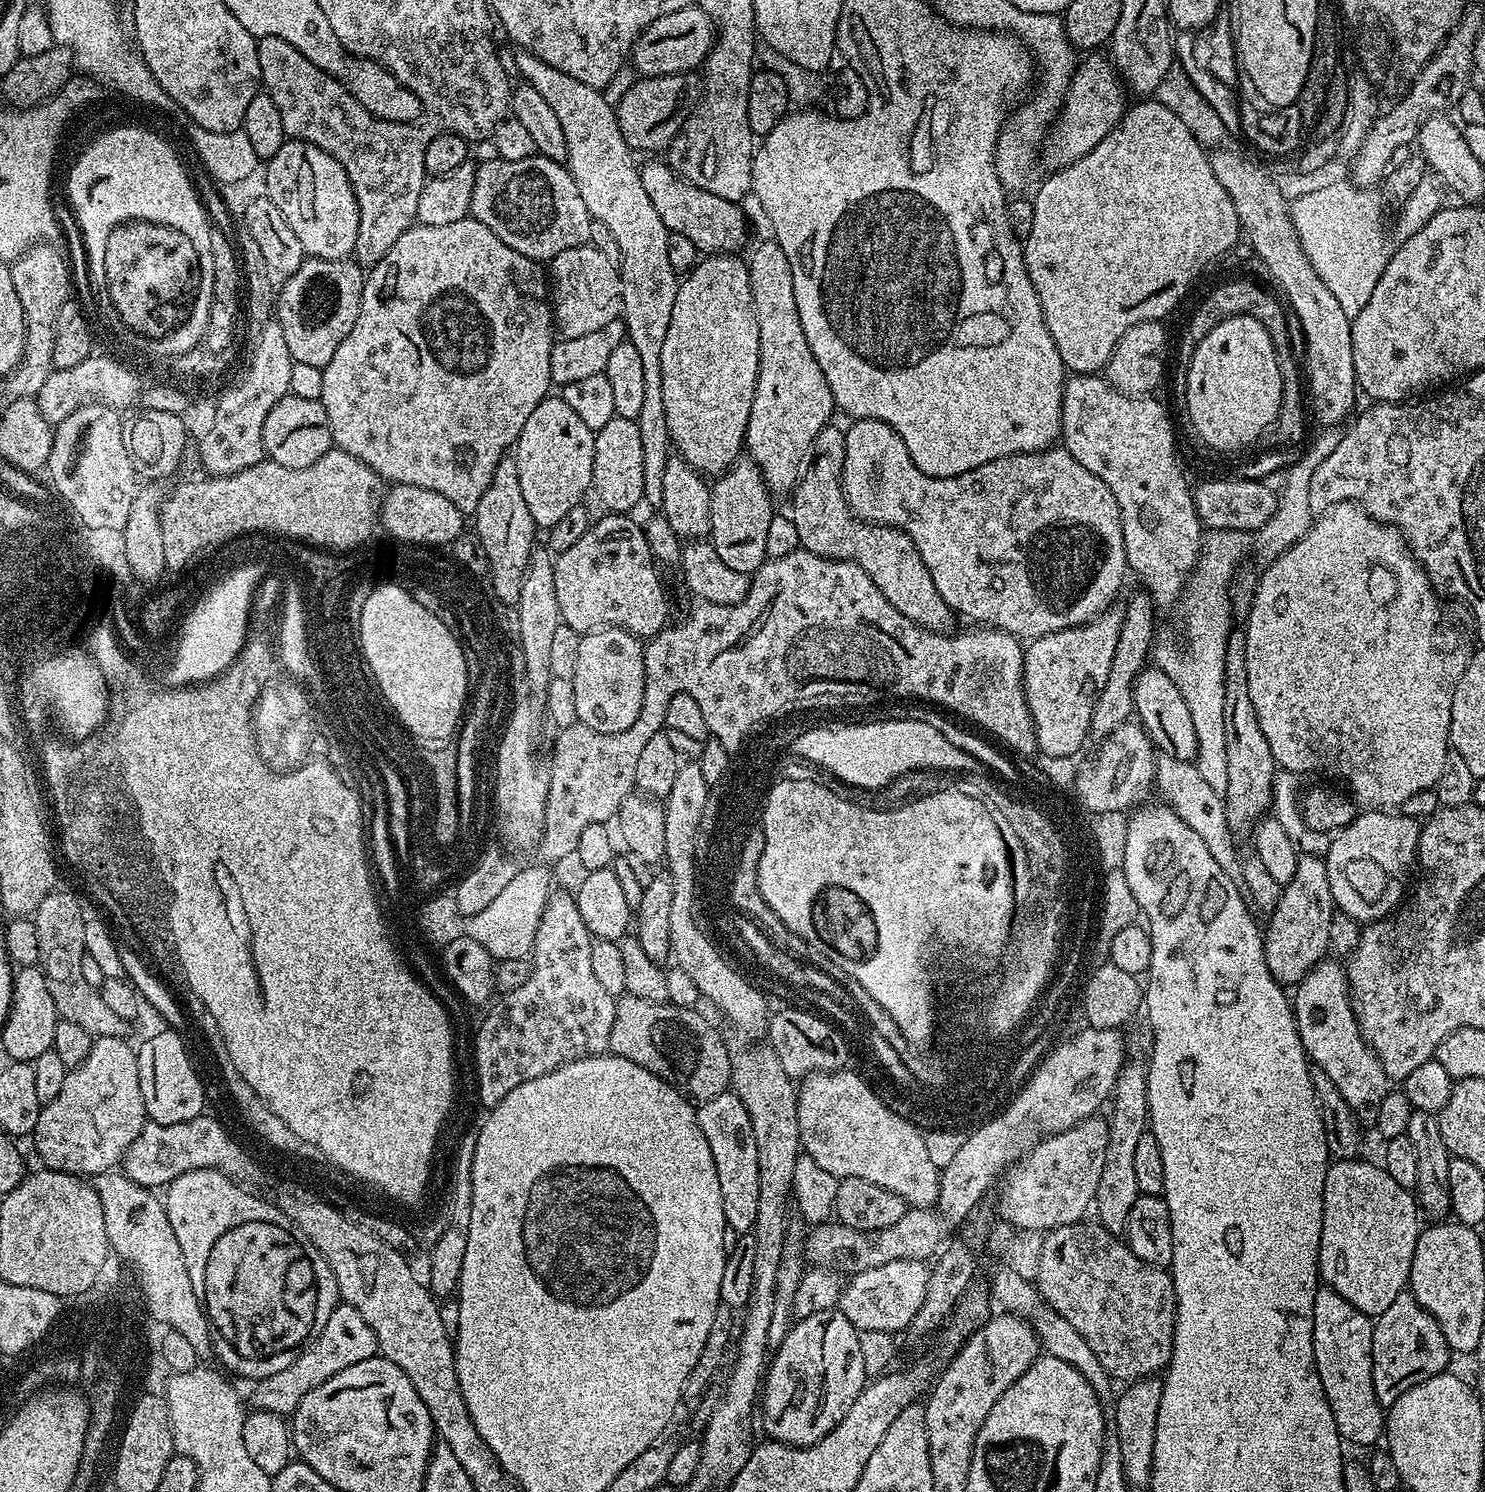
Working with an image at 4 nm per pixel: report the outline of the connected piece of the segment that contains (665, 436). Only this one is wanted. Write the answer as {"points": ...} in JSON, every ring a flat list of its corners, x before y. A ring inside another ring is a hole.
{"points":[[523,50,515,54,516,68,520,71,519,79,534,86,534,90,542,94,546,106,550,106,550,110,558,114,558,122,562,126,568,151,566,167,574,178,574,186,578,186,578,194,582,194,582,202,586,202,586,210,593,220,602,222,602,226,610,229,610,234,614,234,614,242,620,251,618,267,621,278,624,331,627,343,632,344,634,350,638,350,644,372,644,401,642,411,635,421,638,434,642,434,643,503,649,504,652,510,656,510,662,502,662,478,666,475,666,462,673,451,670,430,666,426,666,405,662,403,662,345,666,342,666,330,670,330,670,314,674,310,674,298,678,287,678,274,674,266,670,266,666,247,669,231,662,218,658,218,658,213,655,212,645,188,642,187,640,168,635,160,637,157,622,138,620,119,616,117,615,107,611,103,608,105,605,93,601,89,586,86,586,82,578,82,578,78,570,78,570,74,562,74,562,70,554,70,554,66,542,62,534,54]]}

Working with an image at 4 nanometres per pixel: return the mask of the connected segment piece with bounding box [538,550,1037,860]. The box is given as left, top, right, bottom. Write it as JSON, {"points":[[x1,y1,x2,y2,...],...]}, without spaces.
{"points":[[797,550,786,554,786,558,765,560,758,571,751,573,751,578,752,585,742,602,734,606,697,603,688,620,665,627,644,644,642,710,638,710,634,726,617,732,595,732,577,722,555,733,552,768,550,764,547,769,544,836,538,845,542,859,575,857,582,830,586,826,608,824,611,816,613,819,619,813,622,802,636,788,638,754,642,754,654,734,662,731,666,706,678,694,690,694,698,702,711,739,717,740,730,754,745,747,743,739,749,724,776,712,798,696,824,691,854,693,863,689,869,692,872,684,896,690,901,698,927,702,949,713,957,712,952,714,969,725,977,724,972,726,989,737,997,736,1005,749,1013,748,1021,752,1021,757,1031,757,1031,752,1037,751,1036,728,1024,697,1025,645,1017,637,995,626,976,626,973,632,955,634,926,630,896,610,886,600,886,594,878,590,870,574,852,560,827,560,813,552]]}

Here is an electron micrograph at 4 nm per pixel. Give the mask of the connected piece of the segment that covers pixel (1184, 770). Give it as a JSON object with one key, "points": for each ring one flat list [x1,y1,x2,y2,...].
{"points":[[1159,751,1155,760,1156,788,1161,792,1163,801,1172,808,1186,826,1205,842,1206,848,1213,856,1214,862,1225,872,1226,878,1233,883,1234,888,1241,894,1247,893,1246,880,1244,879,1243,861,1236,860,1236,848,1232,844,1232,831,1228,827,1228,819,1225,817,1224,801,1221,793,1211,789,1203,780,1193,761,1176,759,1173,755]]}

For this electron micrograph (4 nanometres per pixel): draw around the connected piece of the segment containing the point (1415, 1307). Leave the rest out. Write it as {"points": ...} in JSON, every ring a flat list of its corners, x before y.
{"points":[[1404,1291,1390,1302,1381,1316,1375,1317,1372,1326,1372,1373,1374,1394,1382,1406,1391,1406,1410,1386,1426,1382,1449,1367,1450,1349,1442,1334,1442,1326,1413,1297]]}

